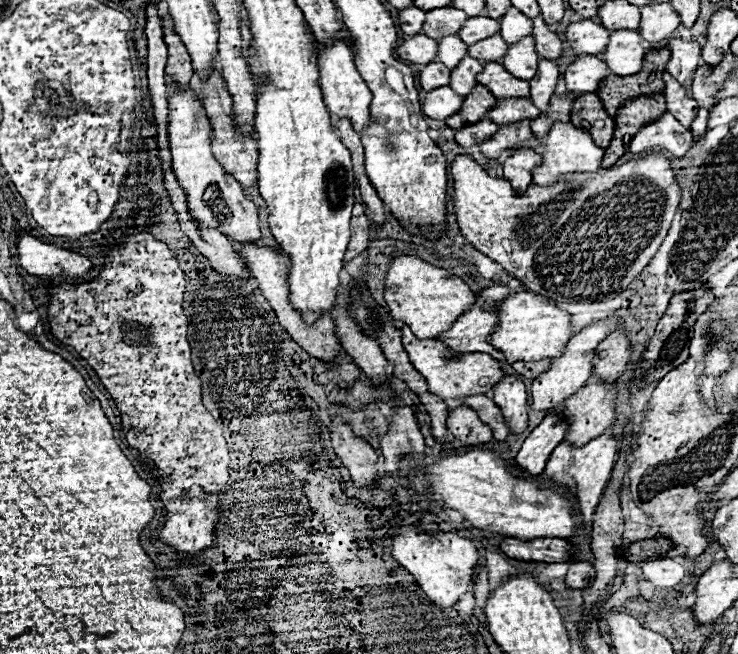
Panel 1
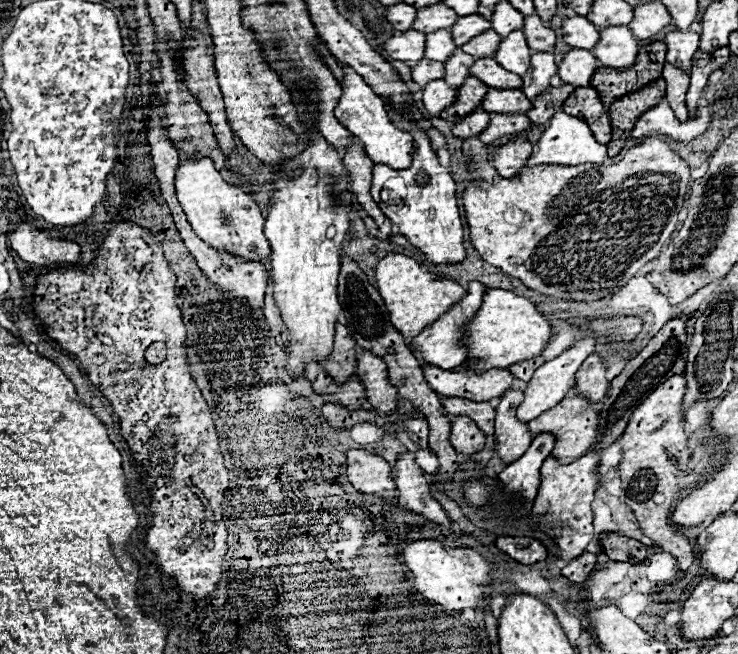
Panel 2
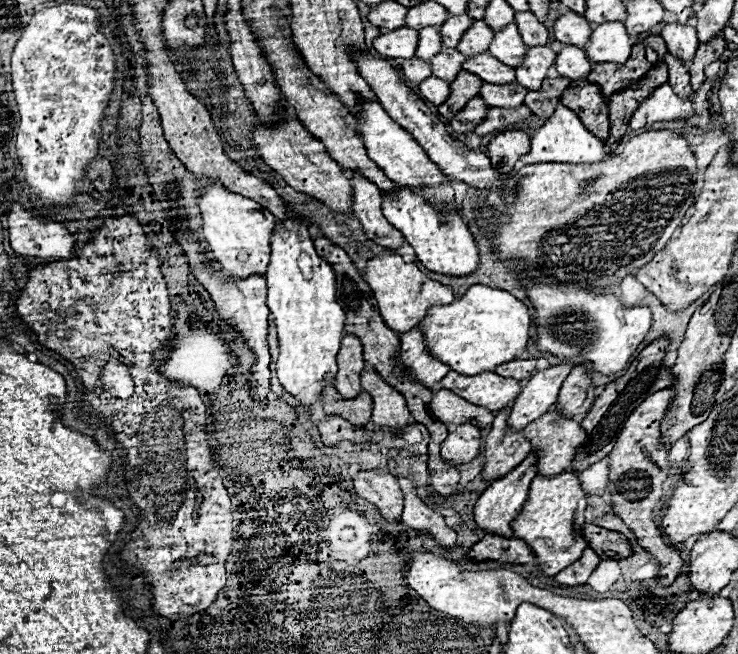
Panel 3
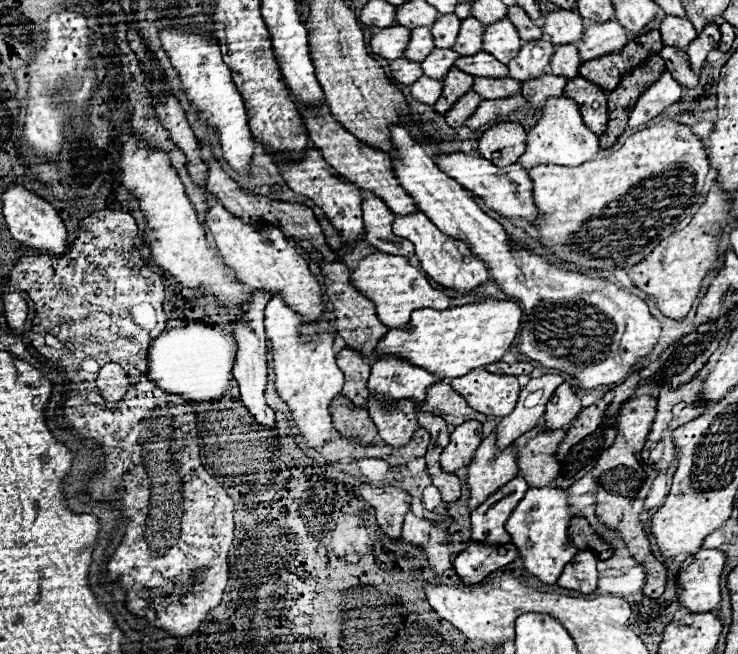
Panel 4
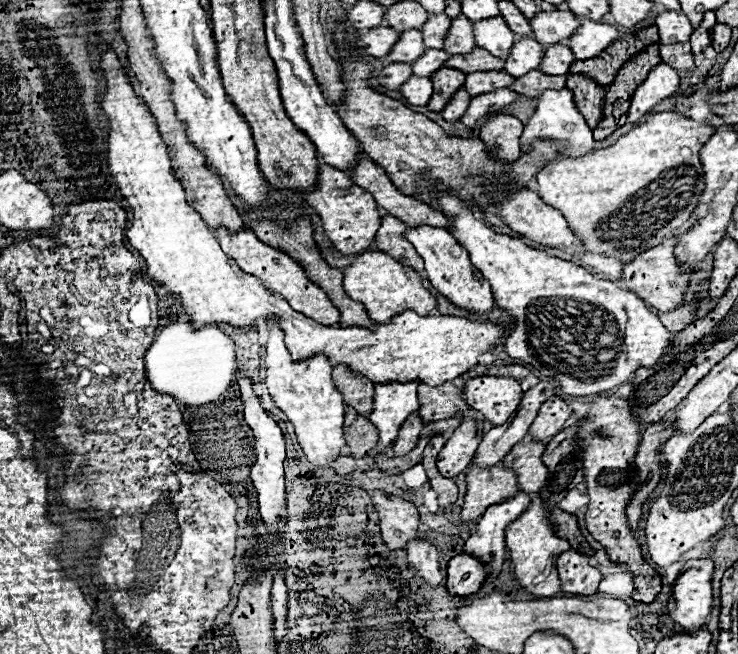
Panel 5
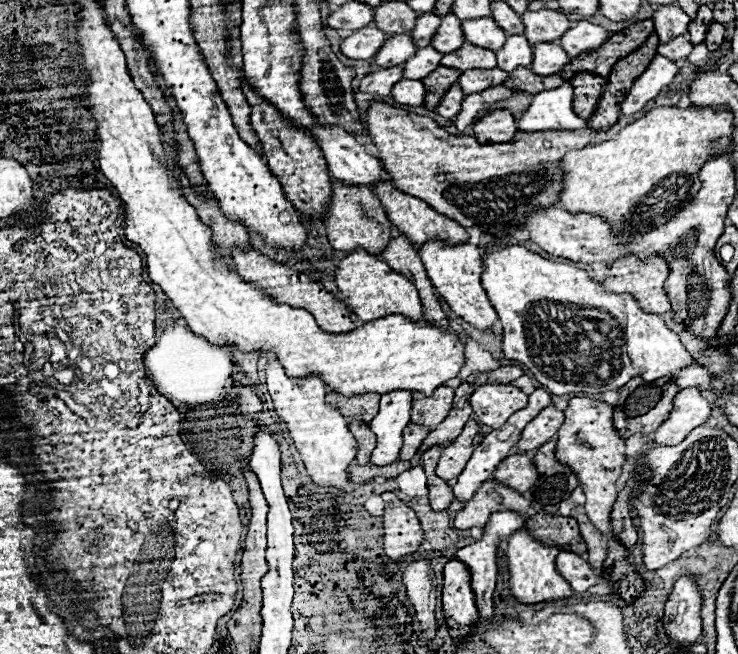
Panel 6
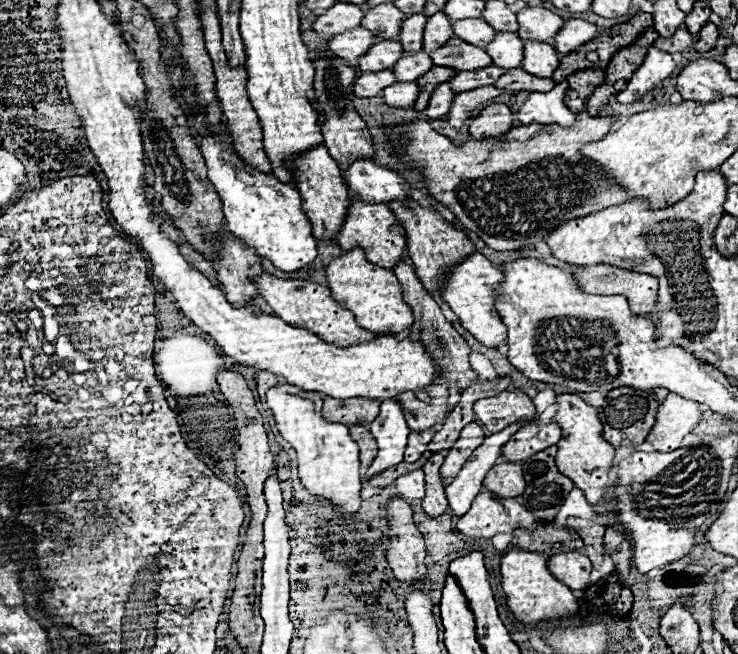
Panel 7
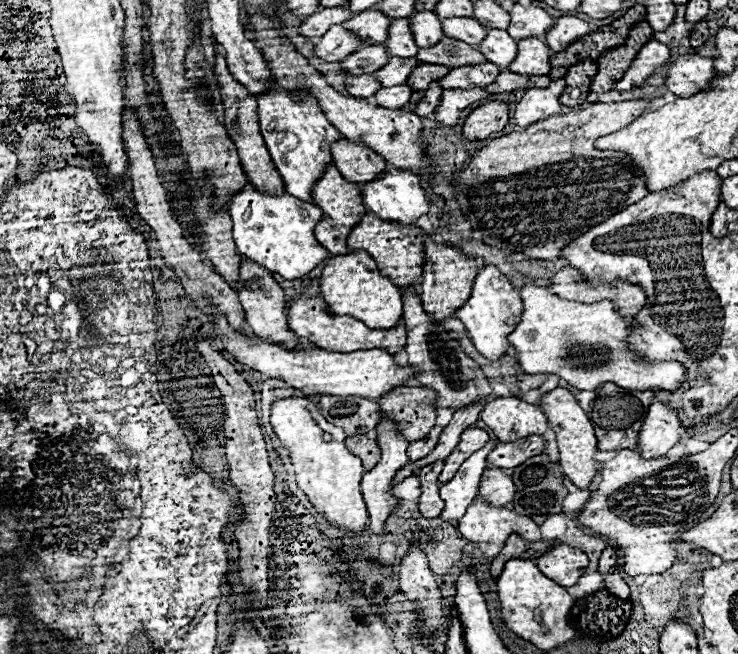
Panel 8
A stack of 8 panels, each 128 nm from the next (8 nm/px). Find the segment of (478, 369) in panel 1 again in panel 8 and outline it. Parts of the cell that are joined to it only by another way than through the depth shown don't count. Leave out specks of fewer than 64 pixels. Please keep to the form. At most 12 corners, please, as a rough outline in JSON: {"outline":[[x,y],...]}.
{"outline":[[516,396],[484,406],[500,442],[544,436],[544,412]]}

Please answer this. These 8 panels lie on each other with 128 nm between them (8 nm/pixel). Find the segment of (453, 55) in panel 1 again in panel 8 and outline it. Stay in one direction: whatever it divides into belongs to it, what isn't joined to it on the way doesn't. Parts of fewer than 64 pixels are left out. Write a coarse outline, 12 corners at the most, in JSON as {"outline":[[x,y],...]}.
{"outline":[[382,44],[362,46],[340,60],[342,72],[372,74],[388,60]]}

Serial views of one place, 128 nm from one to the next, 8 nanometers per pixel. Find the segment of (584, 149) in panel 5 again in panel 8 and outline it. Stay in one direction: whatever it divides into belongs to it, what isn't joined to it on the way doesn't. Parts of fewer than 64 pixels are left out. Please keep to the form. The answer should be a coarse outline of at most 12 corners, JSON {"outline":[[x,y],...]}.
{"outline":[[564,80],[528,88],[514,122],[528,128],[562,110]]}

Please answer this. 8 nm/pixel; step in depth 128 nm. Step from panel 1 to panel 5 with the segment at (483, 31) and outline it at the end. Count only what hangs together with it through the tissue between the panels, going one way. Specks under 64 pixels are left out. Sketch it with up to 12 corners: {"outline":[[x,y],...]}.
{"outline":[[428,16],[420,28],[424,46],[440,50],[450,18]]}

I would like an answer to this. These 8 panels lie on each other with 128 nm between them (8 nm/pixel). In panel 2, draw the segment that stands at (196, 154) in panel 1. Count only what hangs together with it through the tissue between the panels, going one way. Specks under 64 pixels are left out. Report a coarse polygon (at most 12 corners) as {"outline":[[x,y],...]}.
{"outline":[[180,154],[176,192],[194,232],[242,260],[270,244],[258,202],[210,158]]}

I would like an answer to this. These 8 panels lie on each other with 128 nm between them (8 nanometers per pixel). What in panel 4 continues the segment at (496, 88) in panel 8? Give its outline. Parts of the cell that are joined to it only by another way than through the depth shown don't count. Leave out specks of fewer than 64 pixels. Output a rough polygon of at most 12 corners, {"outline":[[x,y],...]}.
{"outline":[[538,76],[522,84],[522,96],[542,108],[548,96],[560,96],[564,76]]}

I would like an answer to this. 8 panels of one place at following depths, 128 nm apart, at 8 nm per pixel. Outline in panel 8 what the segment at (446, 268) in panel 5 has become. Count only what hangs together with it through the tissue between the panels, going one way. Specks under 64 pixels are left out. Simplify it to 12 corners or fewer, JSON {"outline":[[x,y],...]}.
{"outline":[[494,266],[456,312],[476,350],[498,360],[522,300]]}

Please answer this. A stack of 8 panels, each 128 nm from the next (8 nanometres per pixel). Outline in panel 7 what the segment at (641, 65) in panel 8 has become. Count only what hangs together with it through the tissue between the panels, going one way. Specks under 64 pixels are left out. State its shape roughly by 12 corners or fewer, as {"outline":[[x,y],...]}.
{"outline":[[652,46],[644,64],[616,94],[622,104],[654,90],[676,64]]}

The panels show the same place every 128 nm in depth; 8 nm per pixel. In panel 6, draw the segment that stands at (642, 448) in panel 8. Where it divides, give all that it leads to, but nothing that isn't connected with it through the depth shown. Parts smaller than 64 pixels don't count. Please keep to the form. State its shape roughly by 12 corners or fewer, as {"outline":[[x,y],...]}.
{"outline":[[696,390],[676,394],[674,408],[654,432],[658,446],[680,444],[712,412]]}

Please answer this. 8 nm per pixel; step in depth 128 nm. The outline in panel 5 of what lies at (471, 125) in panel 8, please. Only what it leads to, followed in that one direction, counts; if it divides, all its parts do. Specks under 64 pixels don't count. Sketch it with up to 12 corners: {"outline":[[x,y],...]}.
{"outline":[[508,114],[480,130],[486,150],[500,160],[520,156],[524,124]]}

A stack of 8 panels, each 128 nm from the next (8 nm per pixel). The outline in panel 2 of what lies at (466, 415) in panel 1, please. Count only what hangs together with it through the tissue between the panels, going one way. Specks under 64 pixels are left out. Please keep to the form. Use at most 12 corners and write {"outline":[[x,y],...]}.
{"outline":[[458,416],[450,444],[464,456],[484,448],[484,432]]}

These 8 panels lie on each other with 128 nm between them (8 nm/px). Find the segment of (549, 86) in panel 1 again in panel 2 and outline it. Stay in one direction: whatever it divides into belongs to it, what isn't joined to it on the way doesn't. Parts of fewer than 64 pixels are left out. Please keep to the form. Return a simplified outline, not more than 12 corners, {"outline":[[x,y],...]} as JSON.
{"outline":[[534,52],[522,76],[524,94],[534,100],[556,72],[552,52]]}

